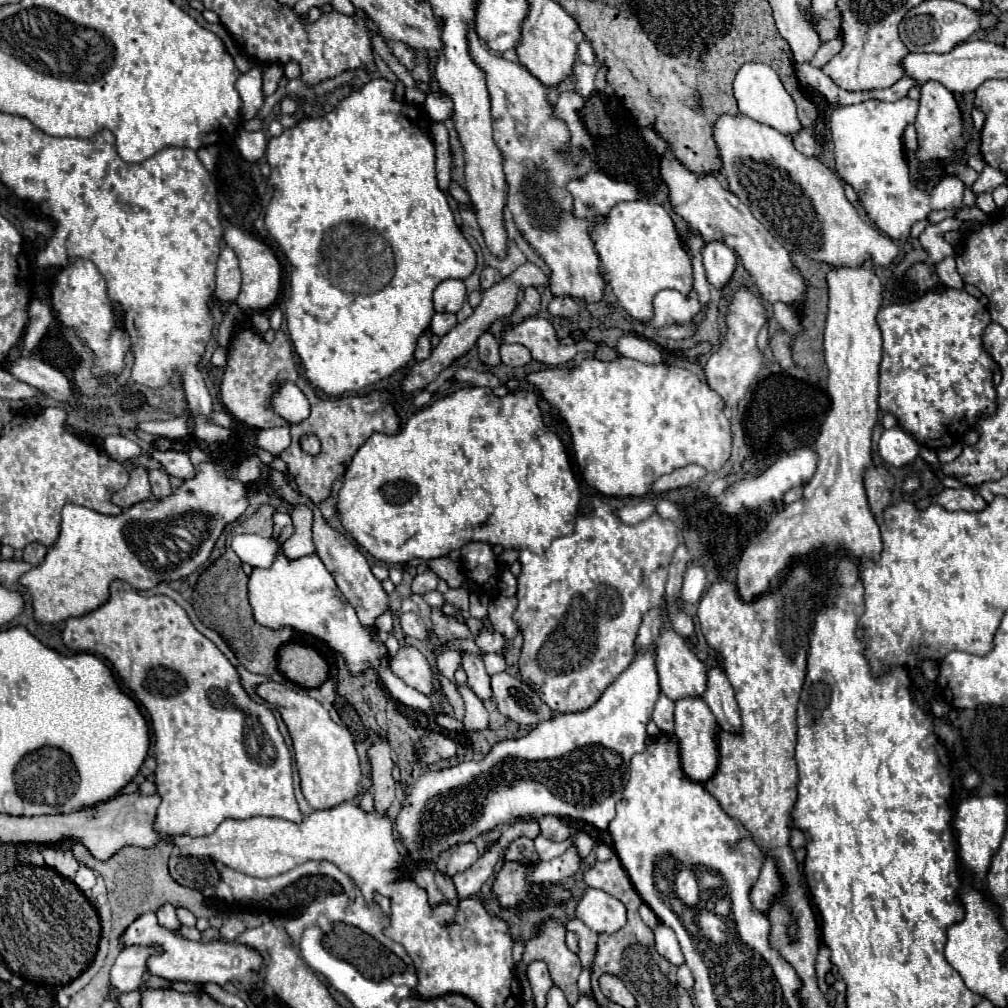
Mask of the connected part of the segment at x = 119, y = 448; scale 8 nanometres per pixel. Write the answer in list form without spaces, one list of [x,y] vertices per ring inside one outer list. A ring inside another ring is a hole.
[[[119,435],[107,437],[107,439],[103,441],[103,449],[105,449],[105,453],[107,453],[111,459],[115,459],[115,461],[119,461],[119,463],[125,463],[125,461],[129,461],[131,457],[141,455],[141,449],[139,449],[137,443],[133,443],[133,441],[127,439],[127,437],[119,437]]]

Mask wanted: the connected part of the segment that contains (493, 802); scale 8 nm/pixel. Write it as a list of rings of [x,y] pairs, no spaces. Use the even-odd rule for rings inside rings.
[[[643,649],[637,653],[635,661],[605,689],[605,693],[597,699],[597,703],[593,703],[589,709],[583,709],[583,711],[577,711],[577,713],[563,713],[563,715],[555,715],[551,717],[549,721],[543,721],[539,725],[535,725],[527,735],[523,737],[517,737],[517,739],[503,739],[499,743],[495,743],[489,753],[481,759],[481,761],[463,761],[459,765],[453,765],[453,767],[447,767],[447,769],[441,769],[441,771],[431,771],[431,773],[423,773],[419,775],[417,781],[411,781],[411,783],[405,783],[401,779],[397,779],[397,783],[401,783],[403,787],[403,793],[405,793],[405,799],[403,799],[403,807],[395,819],[395,831],[397,835],[401,837],[401,853],[403,853],[403,865],[401,865],[401,873],[405,875],[405,879],[413,879],[413,869],[411,865],[417,865],[417,863],[429,863],[429,861],[437,861],[437,857],[441,853],[445,853],[447,849],[451,849],[453,845],[459,845],[459,843],[469,843],[469,841],[475,841],[479,835],[483,833],[489,833],[491,829],[499,827],[499,825],[507,825],[515,819],[523,819],[523,817],[531,817],[531,819],[539,819],[547,813],[551,815],[559,815],[559,817],[567,817],[567,819],[575,819],[575,821],[587,821],[591,825],[597,825],[597,829],[607,829],[607,825],[611,823],[611,819],[615,817],[615,803],[621,799],[621,793],[623,793],[623,787],[627,783],[627,775],[629,775],[629,763],[631,763],[631,757],[635,753],[643,753],[645,751],[645,745],[647,745],[647,723],[651,719],[651,711],[655,707],[655,699],[659,699],[659,677],[657,677],[657,667],[655,667],[655,649]]]

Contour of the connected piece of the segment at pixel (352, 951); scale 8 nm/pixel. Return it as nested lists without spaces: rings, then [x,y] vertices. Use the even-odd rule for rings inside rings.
[[[345,923],[333,925],[333,931],[323,935],[323,947],[337,959],[355,965],[367,979],[373,981],[391,977],[401,965],[399,957],[389,953],[377,939]]]

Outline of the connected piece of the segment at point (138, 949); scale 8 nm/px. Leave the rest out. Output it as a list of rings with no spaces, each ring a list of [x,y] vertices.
[[[131,945],[123,947],[115,965],[111,967],[111,985],[121,993],[131,993],[141,987],[141,975],[147,971],[147,959],[159,955],[161,947]]]

